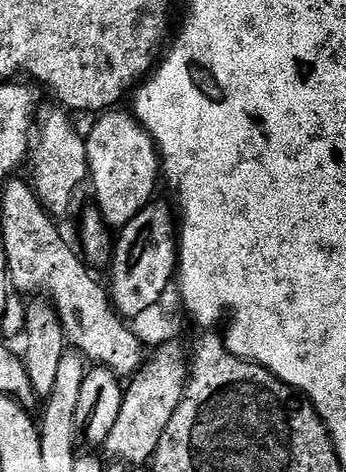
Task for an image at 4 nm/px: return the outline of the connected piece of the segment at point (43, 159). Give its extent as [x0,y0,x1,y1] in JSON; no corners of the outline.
[31,109,89,220]

